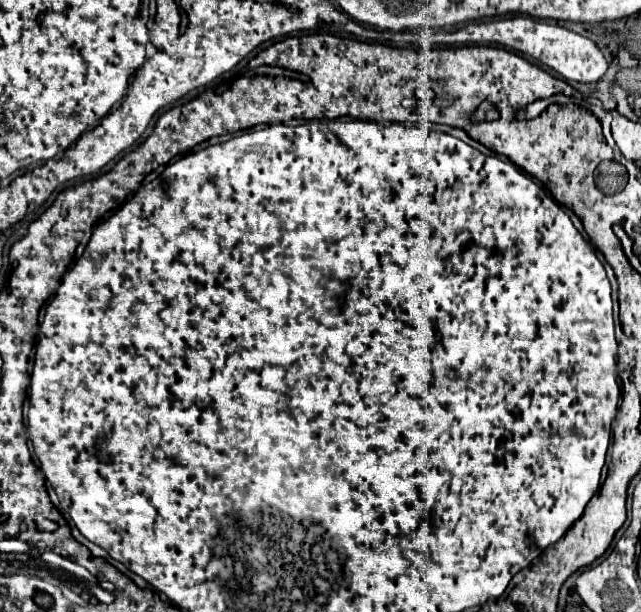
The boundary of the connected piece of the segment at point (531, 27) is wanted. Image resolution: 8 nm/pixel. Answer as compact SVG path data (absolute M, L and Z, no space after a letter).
M517 15L511 19L495 19L495 21L487 21L487 23L469 23L457 31L451 31L451 47L455 43L467 45L469 41L479 43L479 45L489 45L489 43L503 45L511 51L517 51L525 57L531 57L531 59L551 67L553 71L563 75L567 81L593 83L593 81L599 81L609 67L603 53L591 39L581 37L565 27L549 25L549 23L527 15Z

